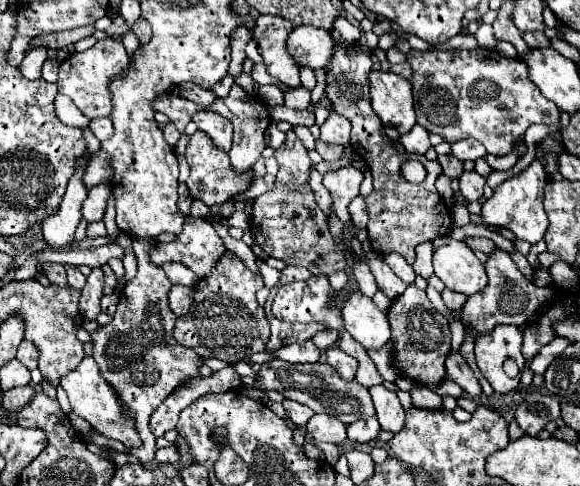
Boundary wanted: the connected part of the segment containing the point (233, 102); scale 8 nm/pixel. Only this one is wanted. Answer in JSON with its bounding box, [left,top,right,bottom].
[212,85,270,175]

